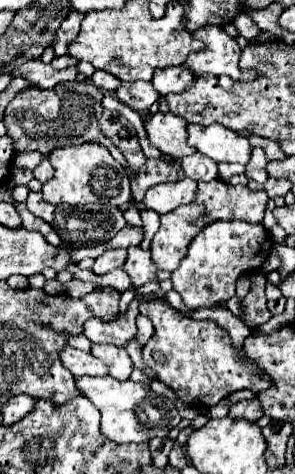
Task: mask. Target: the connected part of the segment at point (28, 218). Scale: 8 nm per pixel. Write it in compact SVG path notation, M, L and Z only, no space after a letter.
M16 204L16 210L18 210L18 214L22 216L22 226L24 226L26 230L36 230L36 232L40 232L52 246L60 246L58 234L56 234L44 220L40 220L40 218L36 218L32 212L28 212L26 204Z

